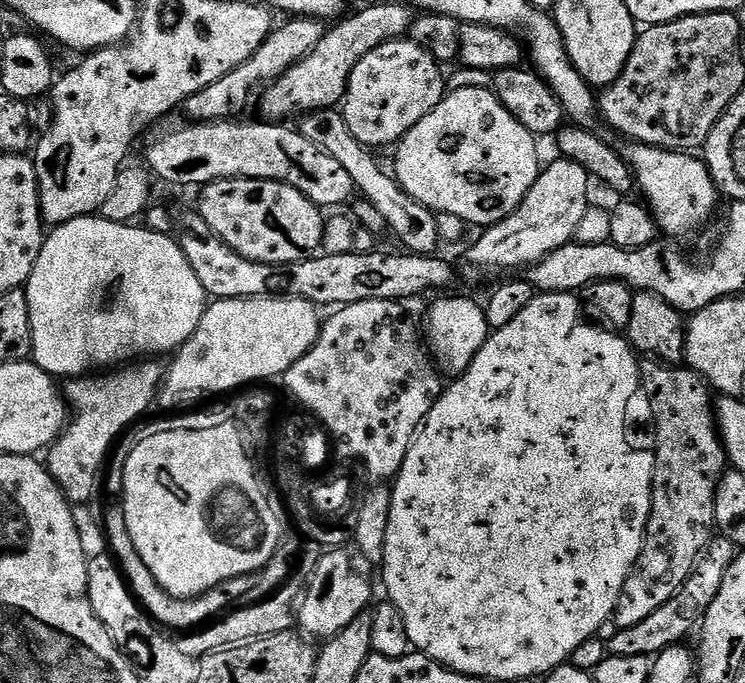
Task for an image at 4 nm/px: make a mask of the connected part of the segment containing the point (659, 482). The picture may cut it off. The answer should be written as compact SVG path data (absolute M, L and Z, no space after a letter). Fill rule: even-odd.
M655 358L640 360L640 379L642 381L643 395L648 395L648 400L652 403L652 416L656 419L656 448L654 447L656 465L652 475L652 505L650 506L650 518L648 519L646 534L644 535L642 554L638 554L638 562L630 570L630 574L626 578L626 586L622 586L622 594L616 603L614 617L619 629L638 626L638 622L650 618L650 614L654 614L654 610L658 610L658 606L666 606L666 602L670 602L670 598L674 598L674 594L678 594L678 590L684 585L686 578L690 578L694 566L700 561L701 554L708 547L708 543L714 539L714 533L717 531L716 515L714 514L716 491L718 490L718 482L723 478L726 469L729 467L728 455L724 453L724 443L720 441L720 433L716 423L714 392L708 381L703 380L692 368L665 364Z

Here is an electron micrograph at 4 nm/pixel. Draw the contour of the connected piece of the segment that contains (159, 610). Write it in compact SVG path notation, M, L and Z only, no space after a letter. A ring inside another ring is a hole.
M116 506L105 514L104 536L108 539L109 549L107 548L107 551L119 564L120 571L128 581L128 589L136 597L141 608L157 625L165 624L168 628L186 628L182 630L199 629L201 626L207 625L213 618L227 613L236 604L234 602L239 596L244 596L251 590L252 582L254 582L252 576L240 576L236 580L228 580L224 584L219 584L217 588L203 592L201 596L196 596L193 600L177 600L175 596L162 590L162 586L158 586L158 578L154 578L154 574L150 574L150 566L146 566L146 562L142 562L142 554L138 554L138 549L134 546L134 538L130 538L130 529L126 527L126 514L123 507Z

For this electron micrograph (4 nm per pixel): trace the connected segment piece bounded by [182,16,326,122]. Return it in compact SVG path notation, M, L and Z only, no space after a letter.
M308 16L292 18L284 24L277 27L264 40L260 41L258 50L242 66L230 70L218 82L210 82L206 90L198 90L198 94L191 96L188 101L182 105L182 112L185 112L187 119L192 122L211 122L214 120L236 120L244 112L244 107L248 104L248 98L256 87L259 89L265 82L271 82L278 79L290 66L302 62L314 46L324 37L326 31L325 25L318 20L311 20Z

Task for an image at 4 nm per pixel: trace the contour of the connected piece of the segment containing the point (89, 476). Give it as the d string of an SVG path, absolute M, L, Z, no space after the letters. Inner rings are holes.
M148 358L143 362L129 363L119 370L77 376L65 383L68 385L63 385L62 395L70 419L64 425L64 433L47 449L46 467L64 491L69 504L88 504L95 498L96 491L101 491L106 461L114 445L127 433L124 431L157 399L166 368L163 363L156 363L160 362Z

